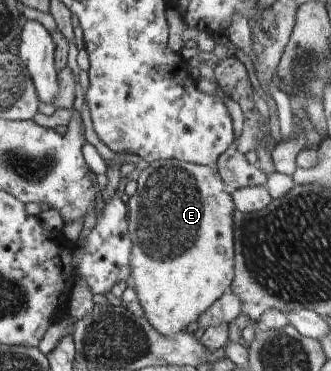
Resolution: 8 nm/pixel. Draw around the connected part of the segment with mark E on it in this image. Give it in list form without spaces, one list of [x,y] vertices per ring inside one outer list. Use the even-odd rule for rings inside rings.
[[[157,160],[152,163],[143,164],[142,172],[138,178],[138,190],[133,196],[126,198],[128,207],[127,221],[128,230],[131,234],[132,248],[130,251],[130,277],[128,282],[137,294],[139,303],[144,311],[147,321],[165,337],[173,337],[176,333],[186,329],[189,323],[198,321],[198,317],[213,305],[227,290],[230,289],[234,278],[234,211],[236,210],[232,194],[227,190],[222,177],[216,167],[204,166],[179,160]]]

